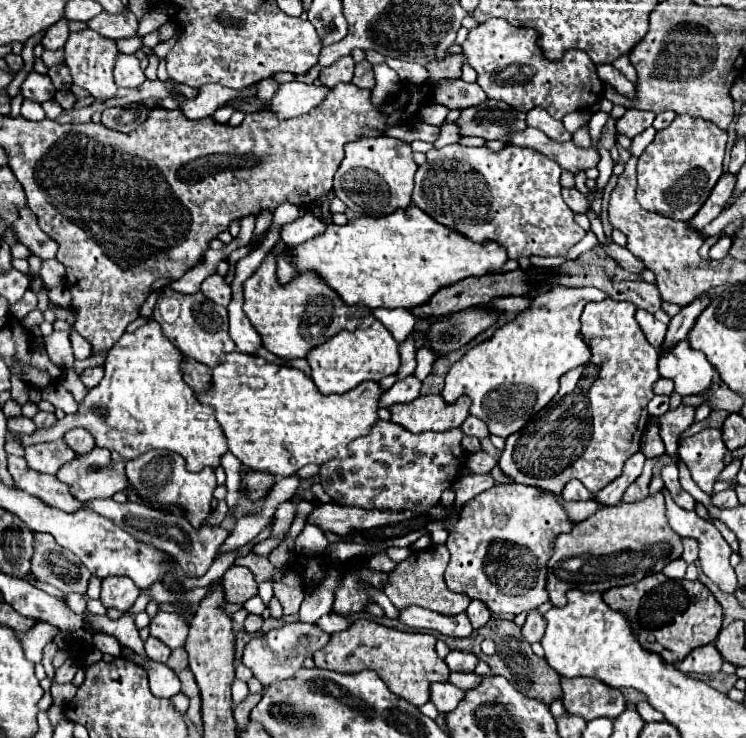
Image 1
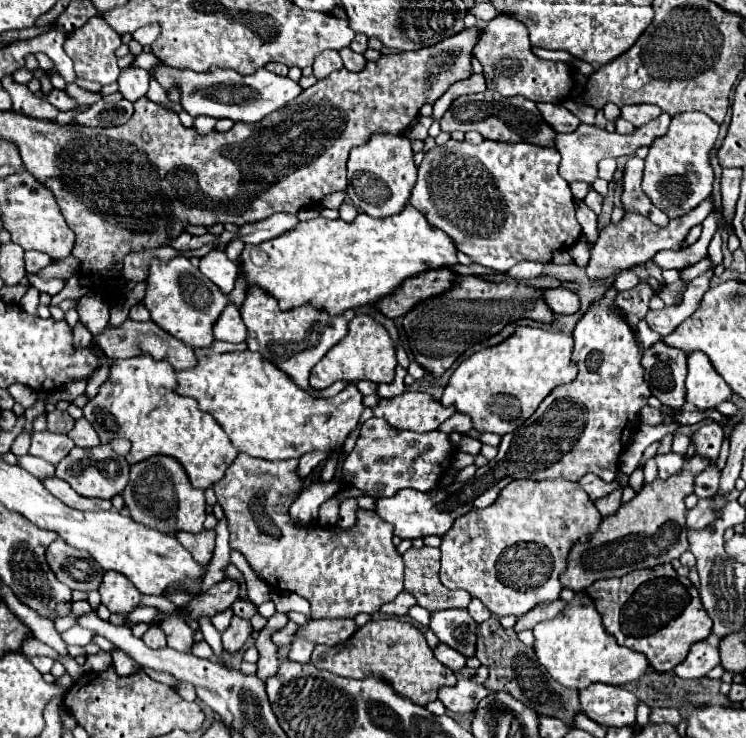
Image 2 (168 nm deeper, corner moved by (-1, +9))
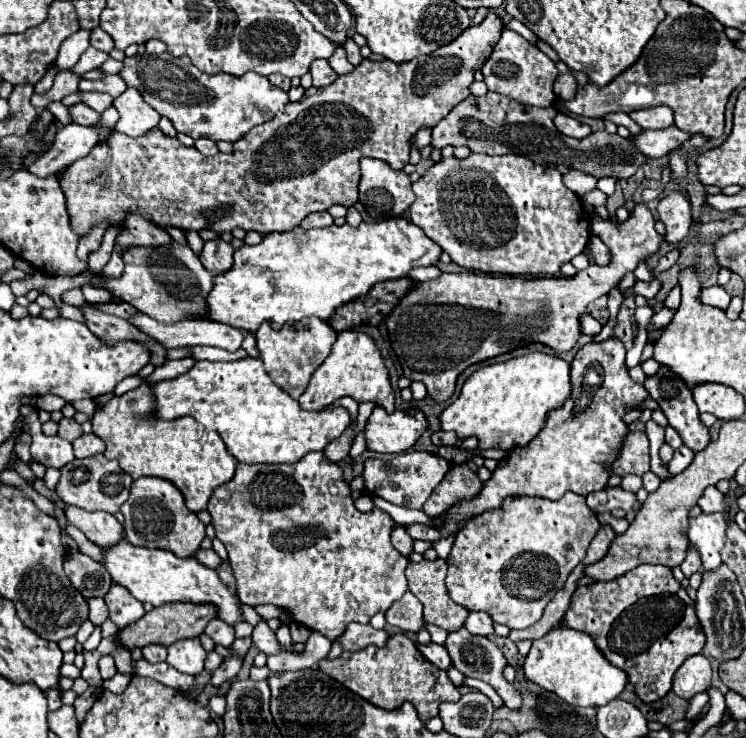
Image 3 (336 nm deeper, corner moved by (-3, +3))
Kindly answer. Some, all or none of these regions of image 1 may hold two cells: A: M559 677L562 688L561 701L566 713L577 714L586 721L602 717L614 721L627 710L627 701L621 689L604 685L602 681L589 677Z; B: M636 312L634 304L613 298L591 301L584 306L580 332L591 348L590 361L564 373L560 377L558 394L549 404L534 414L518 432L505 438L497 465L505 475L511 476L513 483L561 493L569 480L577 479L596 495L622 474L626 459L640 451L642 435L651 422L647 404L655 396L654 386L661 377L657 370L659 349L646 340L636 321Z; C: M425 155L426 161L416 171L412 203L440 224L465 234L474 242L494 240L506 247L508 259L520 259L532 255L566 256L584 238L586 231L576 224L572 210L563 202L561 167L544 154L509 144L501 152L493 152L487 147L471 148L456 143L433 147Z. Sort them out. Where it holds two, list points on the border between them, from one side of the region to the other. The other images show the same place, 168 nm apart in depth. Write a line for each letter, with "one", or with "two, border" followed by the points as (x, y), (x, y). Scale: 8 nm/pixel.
A: one
B: one
C: one

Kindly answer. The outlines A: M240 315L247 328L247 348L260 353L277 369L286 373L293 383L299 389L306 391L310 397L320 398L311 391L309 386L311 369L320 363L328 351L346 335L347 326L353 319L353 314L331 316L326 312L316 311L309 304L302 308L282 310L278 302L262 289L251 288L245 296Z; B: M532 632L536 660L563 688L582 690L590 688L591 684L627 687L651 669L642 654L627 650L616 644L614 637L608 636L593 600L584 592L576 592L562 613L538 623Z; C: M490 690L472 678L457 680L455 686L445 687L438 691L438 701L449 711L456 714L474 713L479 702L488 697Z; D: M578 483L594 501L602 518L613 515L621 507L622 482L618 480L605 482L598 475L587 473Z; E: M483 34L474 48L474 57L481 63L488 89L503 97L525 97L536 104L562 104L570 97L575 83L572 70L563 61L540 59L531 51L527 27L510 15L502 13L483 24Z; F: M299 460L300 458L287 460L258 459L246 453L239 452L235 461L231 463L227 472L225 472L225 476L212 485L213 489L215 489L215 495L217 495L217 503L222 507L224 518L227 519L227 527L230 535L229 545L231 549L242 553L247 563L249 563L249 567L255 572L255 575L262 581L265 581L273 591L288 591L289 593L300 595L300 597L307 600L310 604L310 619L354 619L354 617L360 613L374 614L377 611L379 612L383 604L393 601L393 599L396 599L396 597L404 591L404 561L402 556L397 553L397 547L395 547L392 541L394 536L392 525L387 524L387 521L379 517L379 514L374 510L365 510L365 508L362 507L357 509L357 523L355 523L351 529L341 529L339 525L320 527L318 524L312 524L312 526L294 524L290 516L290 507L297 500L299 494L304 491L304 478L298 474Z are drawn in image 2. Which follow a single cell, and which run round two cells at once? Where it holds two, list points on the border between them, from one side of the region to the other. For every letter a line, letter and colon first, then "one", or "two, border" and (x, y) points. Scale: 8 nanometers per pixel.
A: one
B: one
C: one
D: two, border (621, 490), (613, 491), (594, 502)
E: one
F: one

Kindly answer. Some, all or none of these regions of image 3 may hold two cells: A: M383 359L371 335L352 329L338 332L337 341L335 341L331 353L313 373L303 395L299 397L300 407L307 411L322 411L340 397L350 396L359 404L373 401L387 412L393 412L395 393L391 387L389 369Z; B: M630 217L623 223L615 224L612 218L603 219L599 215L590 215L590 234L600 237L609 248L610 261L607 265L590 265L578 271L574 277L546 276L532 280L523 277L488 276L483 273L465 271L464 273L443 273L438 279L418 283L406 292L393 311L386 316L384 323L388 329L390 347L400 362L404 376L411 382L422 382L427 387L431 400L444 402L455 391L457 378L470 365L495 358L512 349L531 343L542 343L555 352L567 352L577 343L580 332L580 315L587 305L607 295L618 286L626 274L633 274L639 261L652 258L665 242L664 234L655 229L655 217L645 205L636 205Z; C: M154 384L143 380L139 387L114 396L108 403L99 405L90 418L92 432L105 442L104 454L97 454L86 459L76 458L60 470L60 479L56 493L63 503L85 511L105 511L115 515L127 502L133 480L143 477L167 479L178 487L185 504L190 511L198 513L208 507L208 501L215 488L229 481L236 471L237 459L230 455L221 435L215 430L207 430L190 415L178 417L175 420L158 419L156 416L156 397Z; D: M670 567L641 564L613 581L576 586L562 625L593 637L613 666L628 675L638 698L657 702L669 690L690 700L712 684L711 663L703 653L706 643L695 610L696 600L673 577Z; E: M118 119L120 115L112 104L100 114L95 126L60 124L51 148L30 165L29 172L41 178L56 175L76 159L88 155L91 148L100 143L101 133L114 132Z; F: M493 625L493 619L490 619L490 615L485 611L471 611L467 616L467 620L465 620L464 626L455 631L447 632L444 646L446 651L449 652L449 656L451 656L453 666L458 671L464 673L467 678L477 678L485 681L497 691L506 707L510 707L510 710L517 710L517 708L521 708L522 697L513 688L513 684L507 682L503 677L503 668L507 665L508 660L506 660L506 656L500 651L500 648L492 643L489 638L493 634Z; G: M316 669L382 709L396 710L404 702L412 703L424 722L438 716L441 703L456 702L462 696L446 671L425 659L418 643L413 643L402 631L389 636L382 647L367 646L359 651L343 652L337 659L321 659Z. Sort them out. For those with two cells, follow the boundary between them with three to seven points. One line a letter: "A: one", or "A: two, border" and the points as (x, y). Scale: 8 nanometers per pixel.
A: one
B: one
C: two, border (104, 453), (107, 457), (114, 459), (120, 468), (133, 479)
D: two, border (702, 653), (699, 652), (689, 656), (676, 669), (671, 682), (672, 689)
E: one
F: two, border (464, 625), (474, 634), (486, 635), (488, 637)
G: one

